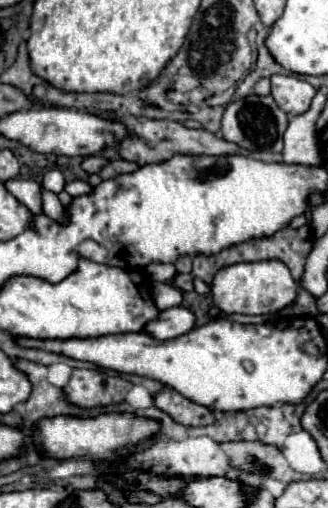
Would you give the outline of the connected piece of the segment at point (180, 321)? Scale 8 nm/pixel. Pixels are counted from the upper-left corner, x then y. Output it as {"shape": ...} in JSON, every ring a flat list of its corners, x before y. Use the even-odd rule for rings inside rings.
{"shape":[[172,307,160,311,160,317,146,325,146,333,160,341,166,341,188,333,194,325,196,325,196,315,192,311,188,311,186,307]]}

